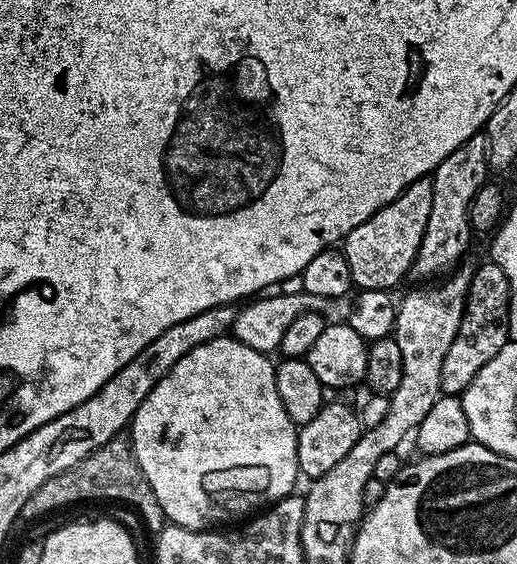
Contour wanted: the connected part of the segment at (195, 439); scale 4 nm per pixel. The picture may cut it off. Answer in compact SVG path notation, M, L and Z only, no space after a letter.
M223 338L208 340L202 346L190 350L190 354L186 354L174 366L170 366L170 370L166 370L166 374L162 374L162 378L158 378L158 382L154 382L150 394L146 394L142 406L135 414L135 424L134 447L139 452L142 466L150 478L150 486L154 486L154 494L158 494L158 502L164 511L165 521L172 528L181 528L184 532L220 530L251 517L257 510L264 510L280 503L291 493L288 491L291 490L292 483L296 480L296 471L301 471L302 468L296 441L298 421L286 410L282 398L278 398L278 390L274 390L271 359L265 353L254 350L250 346L235 344Z

